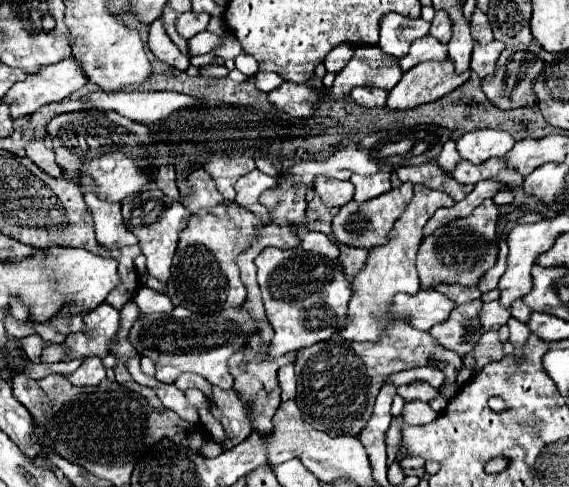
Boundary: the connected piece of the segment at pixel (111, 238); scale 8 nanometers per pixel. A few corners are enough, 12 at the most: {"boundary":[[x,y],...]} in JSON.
{"boundary":[[88,191],[84,201],[92,213],[96,241],[106,249],[136,245],[124,227],[120,203],[106,203]]}

